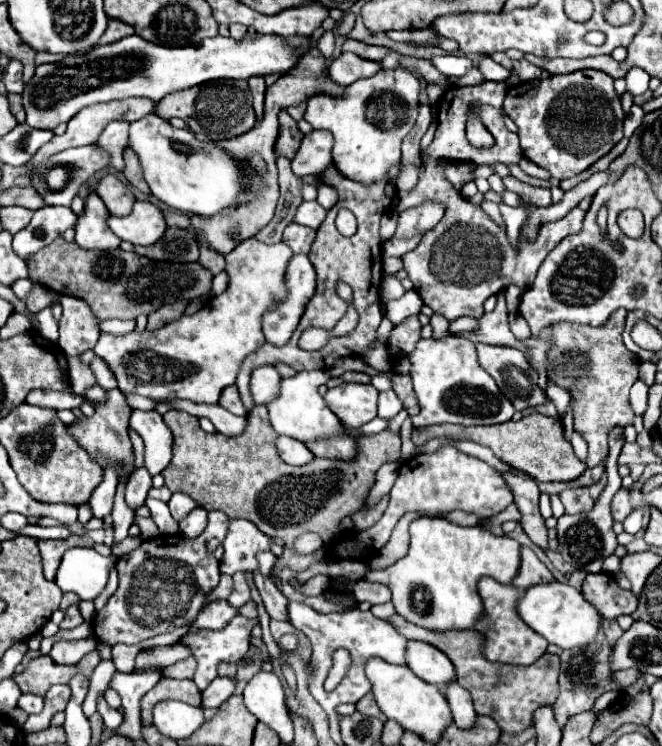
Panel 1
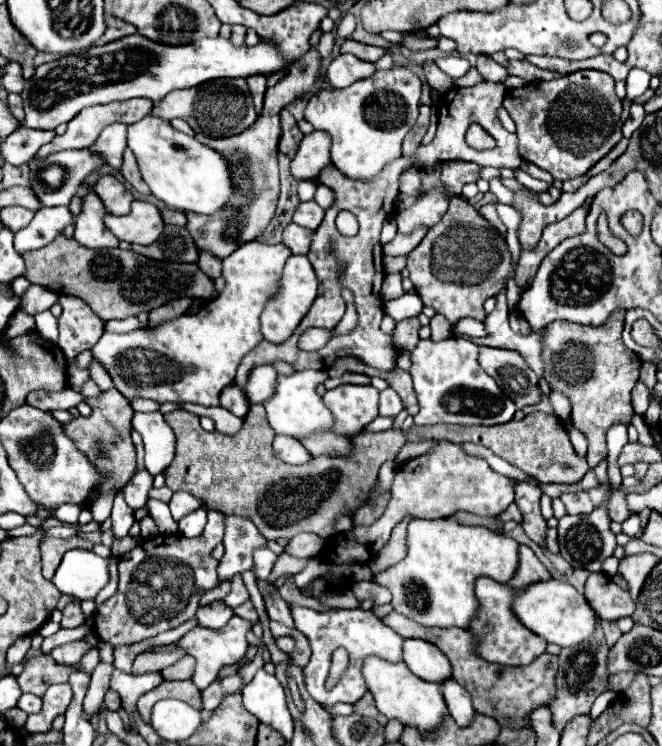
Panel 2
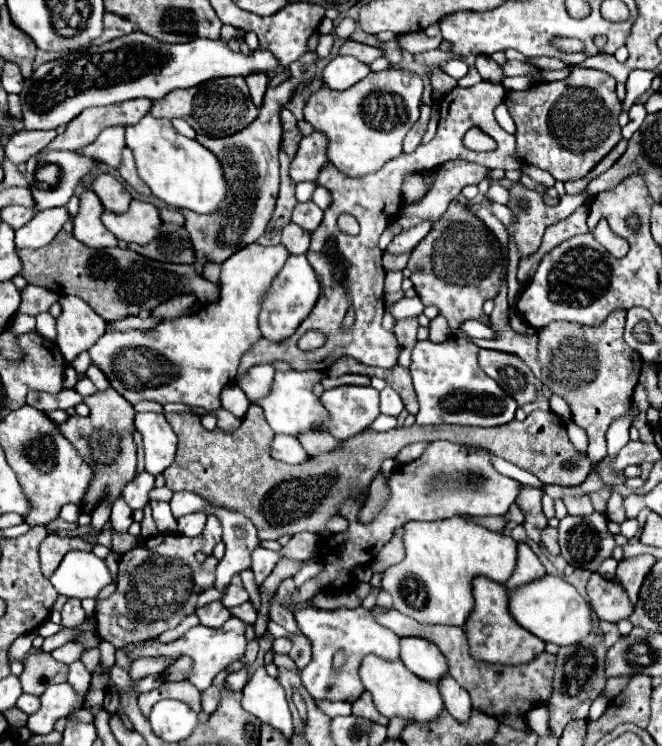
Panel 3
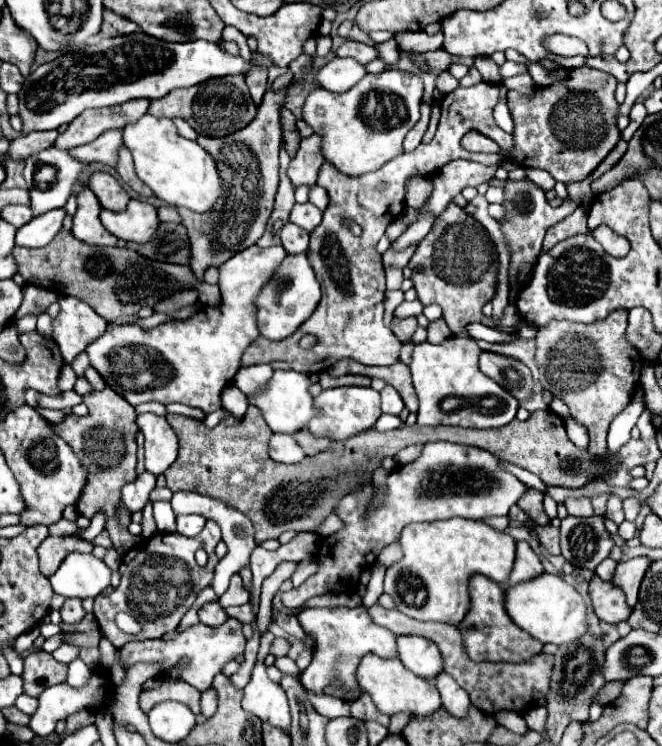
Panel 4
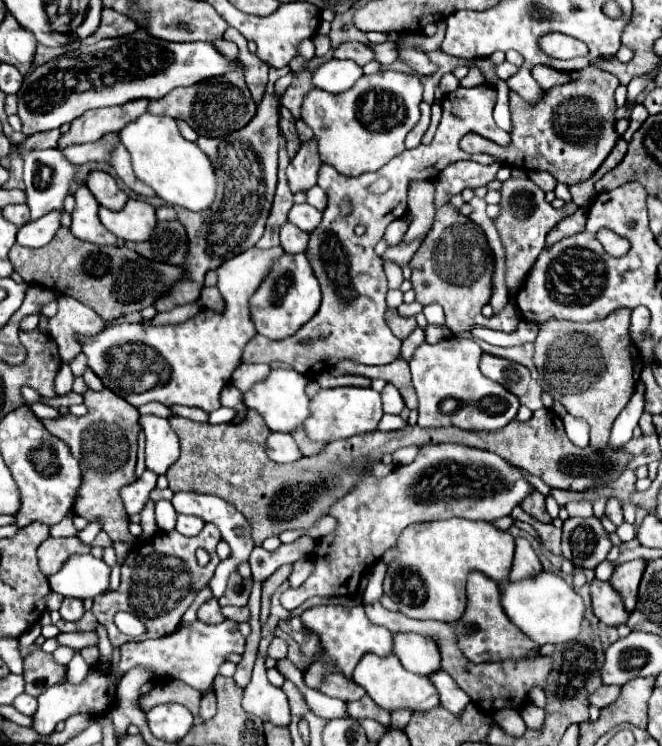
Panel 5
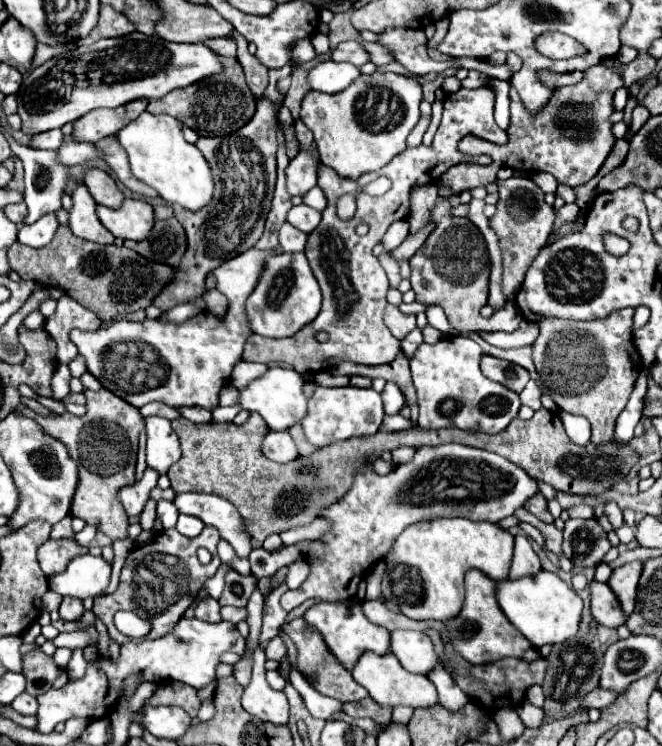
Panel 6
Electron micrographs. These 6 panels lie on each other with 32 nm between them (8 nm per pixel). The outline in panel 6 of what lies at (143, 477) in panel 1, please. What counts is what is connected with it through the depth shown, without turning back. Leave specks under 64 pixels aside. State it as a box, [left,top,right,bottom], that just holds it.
[118,468,160,516]

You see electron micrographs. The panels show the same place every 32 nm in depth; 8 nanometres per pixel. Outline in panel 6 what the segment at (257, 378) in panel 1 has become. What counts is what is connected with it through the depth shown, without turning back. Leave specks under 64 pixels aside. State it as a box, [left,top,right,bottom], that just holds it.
[230,360,266,388]

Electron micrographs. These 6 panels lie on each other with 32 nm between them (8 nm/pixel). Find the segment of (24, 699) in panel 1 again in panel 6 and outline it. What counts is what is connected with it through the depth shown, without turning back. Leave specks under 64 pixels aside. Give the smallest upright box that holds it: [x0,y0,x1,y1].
[10,692,38,716]

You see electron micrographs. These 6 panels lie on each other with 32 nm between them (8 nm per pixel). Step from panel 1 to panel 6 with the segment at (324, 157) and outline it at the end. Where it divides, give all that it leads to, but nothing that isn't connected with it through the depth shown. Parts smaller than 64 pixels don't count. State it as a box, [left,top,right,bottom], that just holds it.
[286,152,318,196]

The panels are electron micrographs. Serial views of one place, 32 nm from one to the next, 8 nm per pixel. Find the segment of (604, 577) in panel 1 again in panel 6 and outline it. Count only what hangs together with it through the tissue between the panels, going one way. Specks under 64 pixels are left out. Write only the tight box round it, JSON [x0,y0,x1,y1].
[590,580,626,628]

